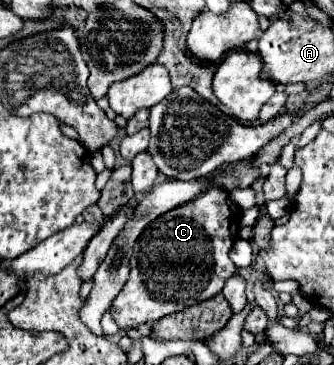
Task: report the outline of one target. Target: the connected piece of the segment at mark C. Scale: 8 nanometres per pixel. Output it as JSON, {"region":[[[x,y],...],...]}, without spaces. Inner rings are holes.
{"region":[[[211,187],[189,203],[183,203],[149,223],[141,237],[135,241],[129,279],[111,305],[111,315],[117,325],[121,329],[129,329],[147,321],[153,323],[159,321],[163,315],[183,311],[195,303],[217,295],[223,289],[223,283],[237,271],[237,267],[229,259],[229,251],[239,233],[239,215],[241,209],[229,199],[229,193],[221,191],[219,187]]]}

